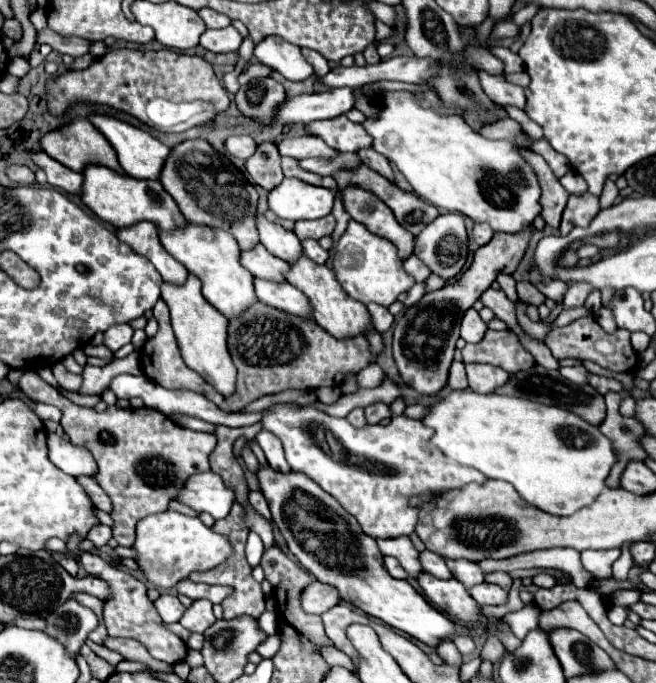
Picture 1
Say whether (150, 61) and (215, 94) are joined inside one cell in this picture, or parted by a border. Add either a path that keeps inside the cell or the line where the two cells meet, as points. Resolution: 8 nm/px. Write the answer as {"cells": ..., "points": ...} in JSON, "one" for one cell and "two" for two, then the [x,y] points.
{"cells":"one","points":[[154,69]]}

